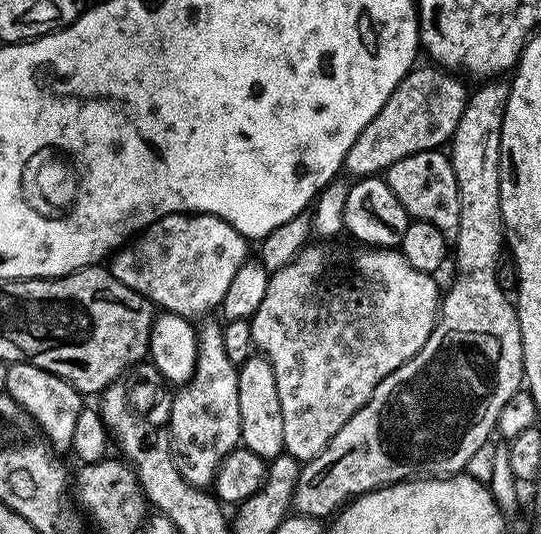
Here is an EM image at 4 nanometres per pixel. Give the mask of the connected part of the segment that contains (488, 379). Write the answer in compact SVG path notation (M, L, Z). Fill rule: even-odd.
M487 79L480 85L483 85L480 89L470 90L461 123L457 123L457 131L449 142L449 156L457 175L461 203L461 223L457 227L457 239L453 242L453 265L455 261L459 268L459 282L448 293L446 290L441 301L441 316L436 320L435 330L425 347L421 347L413 359L397 367L397 371L381 379L365 407L361 407L361 411L357 411L357 415L353 415L353 419L349 419L349 423L329 439L326 447L312 461L300 468L294 504L304 517L330 518L362 493L396 485L398 481L462 474L477 449L492 440L501 407L505 407L505 403L509 403L524 384L519 314L512 298L497 280L497 270L501 265L499 252L505 249L499 194L501 123L505 119L511 86L503 79Z

